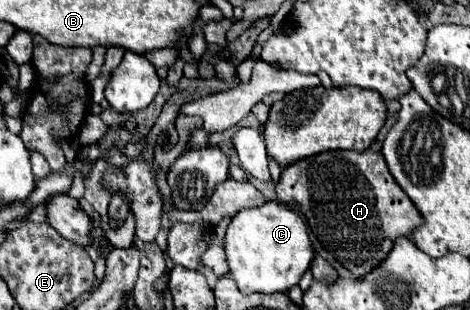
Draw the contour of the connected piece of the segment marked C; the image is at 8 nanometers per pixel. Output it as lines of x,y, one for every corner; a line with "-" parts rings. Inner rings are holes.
266,202
260,208
242,210
226,230
226,258
230,276
238,282
242,294
288,292
310,268
314,248
304,220
280,202

